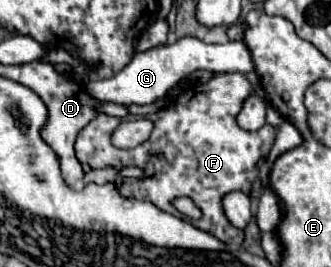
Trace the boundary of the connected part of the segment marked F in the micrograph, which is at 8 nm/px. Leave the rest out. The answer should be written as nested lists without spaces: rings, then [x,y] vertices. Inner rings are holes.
[[[225,73],[213,75],[209,83],[195,85],[187,91],[177,103],[163,107],[161,111],[153,113],[153,133],[151,137],[133,147],[133,149],[115,149],[111,143],[111,133],[123,121],[119,117],[97,115],[87,127],[81,129],[75,151],[81,163],[91,165],[93,169],[101,167],[129,167],[137,165],[145,173],[141,179],[123,179],[119,191],[123,197],[135,197],[143,201],[151,201],[161,211],[167,211],[175,217],[183,217],[175,207],[173,199],[189,197],[201,209],[201,221],[195,221],[197,229],[203,229],[223,241],[225,245],[239,247],[243,241],[243,231],[231,227],[227,217],[223,215],[221,199],[227,191],[251,191],[251,183],[257,179],[257,161],[267,157],[276,135],[276,129],[271,125],[264,125],[257,133],[243,131],[235,115],[241,111],[243,101],[249,95],[259,95],[264,99],[267,107],[270,103],[265,98],[265,91],[261,85],[253,85],[243,73]]]

